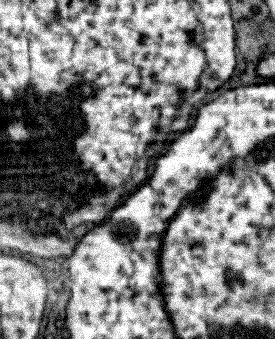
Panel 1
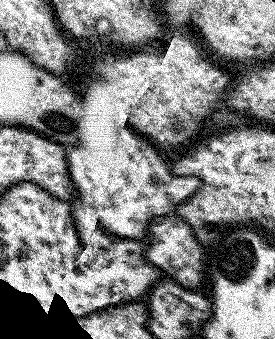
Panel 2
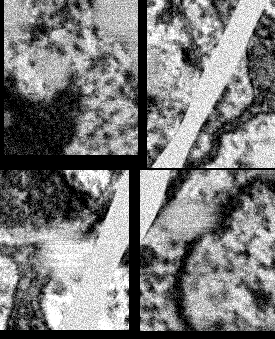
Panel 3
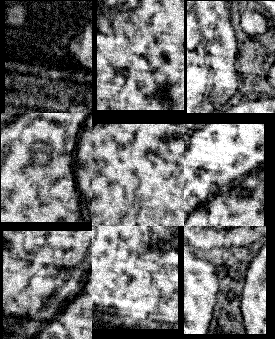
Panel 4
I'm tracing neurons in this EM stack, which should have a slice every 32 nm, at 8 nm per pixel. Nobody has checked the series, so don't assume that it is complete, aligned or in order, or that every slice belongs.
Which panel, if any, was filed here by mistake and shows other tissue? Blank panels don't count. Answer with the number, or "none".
2

